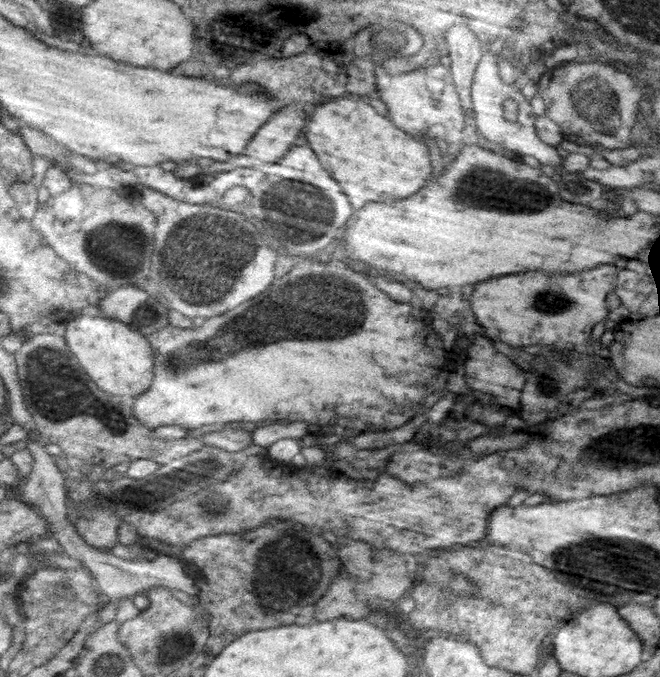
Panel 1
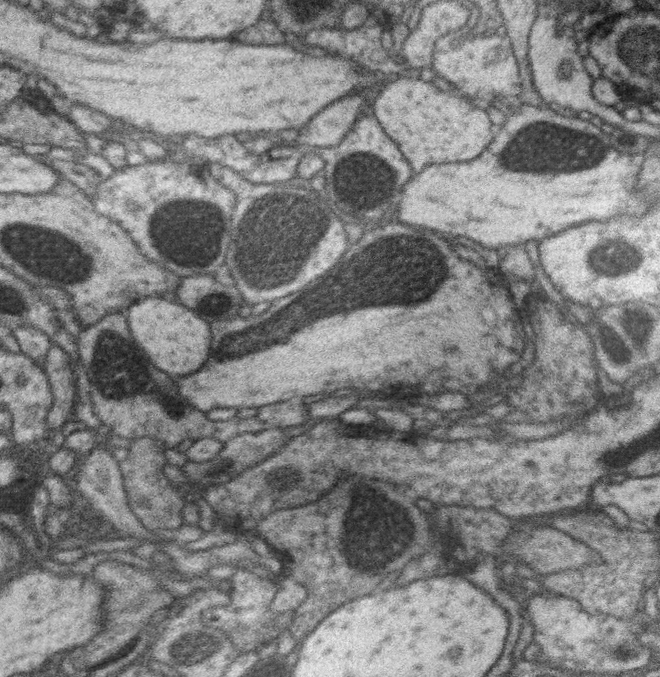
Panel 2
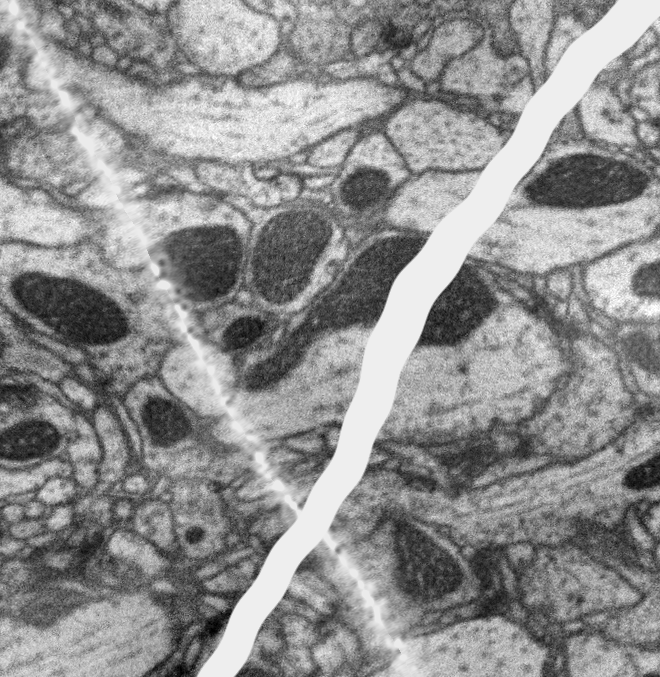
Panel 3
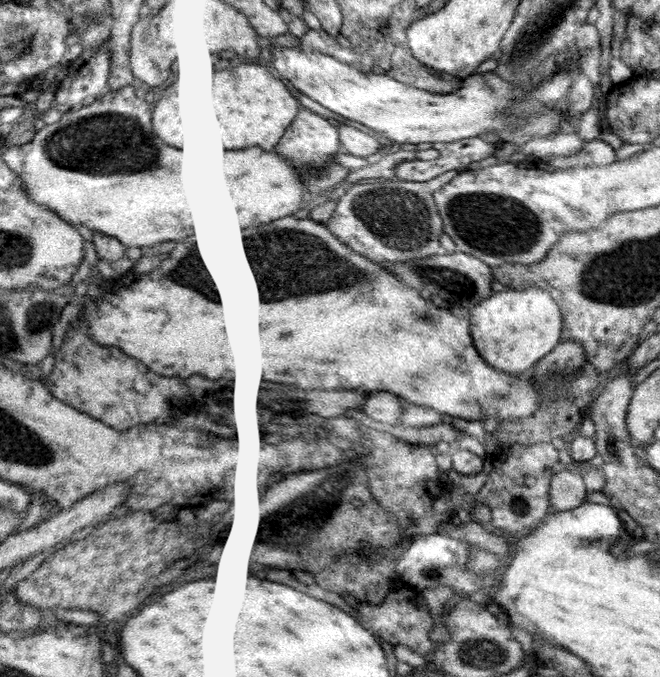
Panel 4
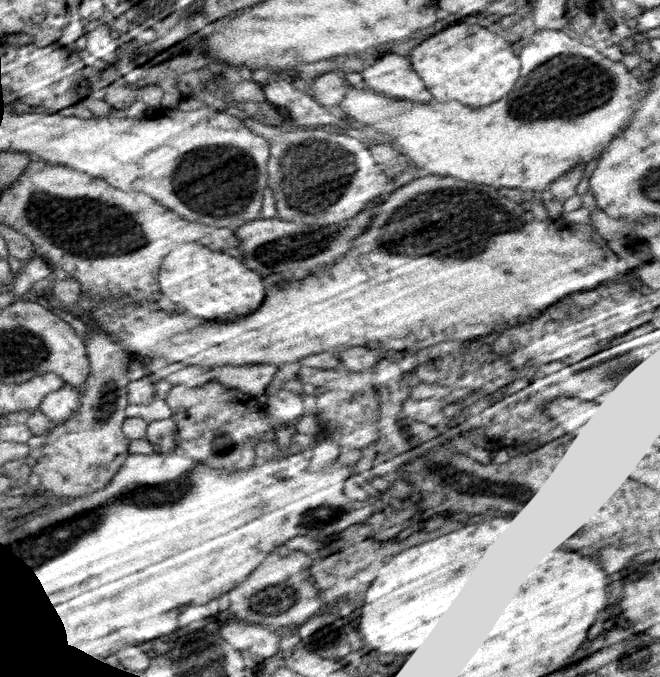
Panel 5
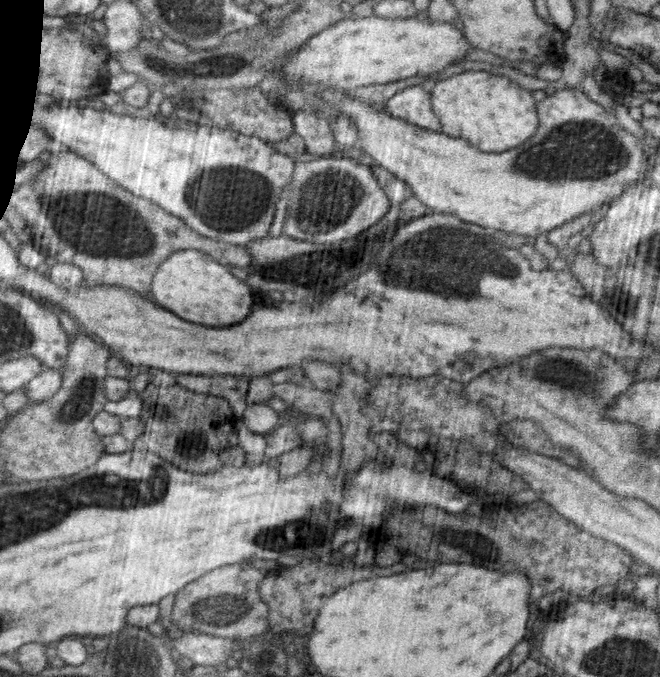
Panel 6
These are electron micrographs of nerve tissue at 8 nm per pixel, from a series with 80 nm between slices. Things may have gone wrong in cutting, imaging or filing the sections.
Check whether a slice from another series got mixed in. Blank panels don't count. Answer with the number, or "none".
none

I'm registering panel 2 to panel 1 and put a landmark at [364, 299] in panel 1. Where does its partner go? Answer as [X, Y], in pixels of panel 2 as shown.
[431, 261]

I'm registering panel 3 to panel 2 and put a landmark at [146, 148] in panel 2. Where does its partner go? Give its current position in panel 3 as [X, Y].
[160, 180]

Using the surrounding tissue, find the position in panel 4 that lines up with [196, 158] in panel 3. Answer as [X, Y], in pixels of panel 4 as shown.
[495, 139]

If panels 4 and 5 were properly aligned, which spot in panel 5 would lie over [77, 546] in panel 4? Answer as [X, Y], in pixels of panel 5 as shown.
[649, 493]

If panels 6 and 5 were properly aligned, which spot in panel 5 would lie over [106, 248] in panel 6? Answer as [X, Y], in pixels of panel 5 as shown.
[106, 250]

